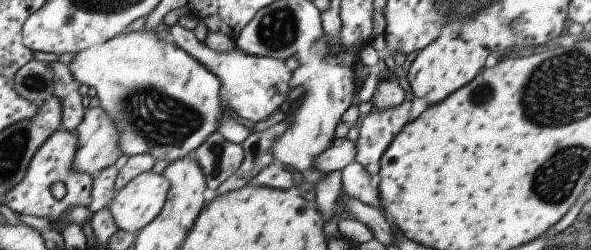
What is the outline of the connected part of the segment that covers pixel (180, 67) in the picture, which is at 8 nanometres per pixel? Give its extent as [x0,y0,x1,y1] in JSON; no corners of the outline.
[67,28,224,163]

